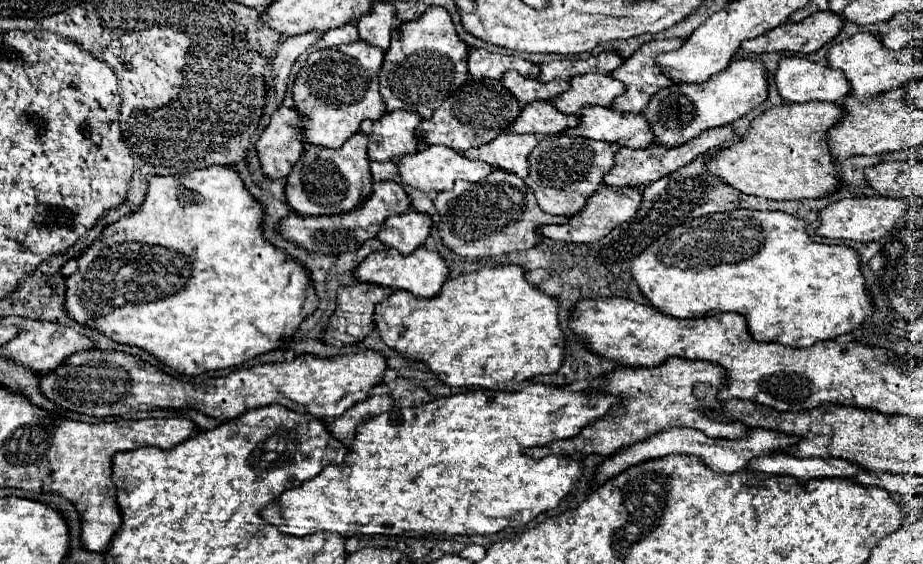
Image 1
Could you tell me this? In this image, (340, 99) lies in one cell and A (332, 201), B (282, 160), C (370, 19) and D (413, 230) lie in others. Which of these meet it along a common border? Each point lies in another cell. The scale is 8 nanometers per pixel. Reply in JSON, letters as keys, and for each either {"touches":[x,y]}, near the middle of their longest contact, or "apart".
{"A":{"touches":[330,147]},"B":{"touches":[302,125]},"C":{"touches":[372,45]},"D":"apart"}

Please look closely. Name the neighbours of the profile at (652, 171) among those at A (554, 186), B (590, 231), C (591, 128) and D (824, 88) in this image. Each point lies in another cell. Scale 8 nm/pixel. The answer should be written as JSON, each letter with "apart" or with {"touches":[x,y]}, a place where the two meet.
{"A":{"touches":[612,167]},"B":{"touches":[622,187]},"C":{"touches":[636,148]},"D":"apart"}

